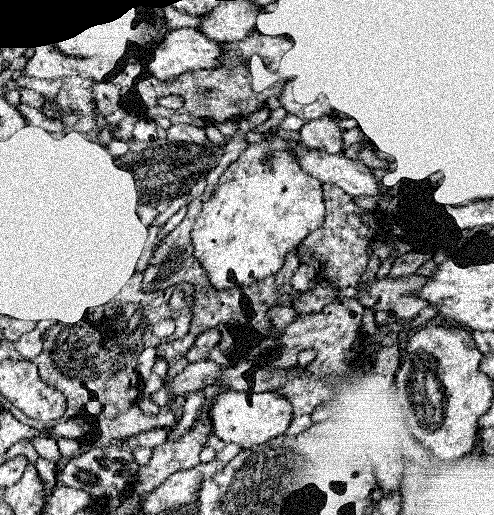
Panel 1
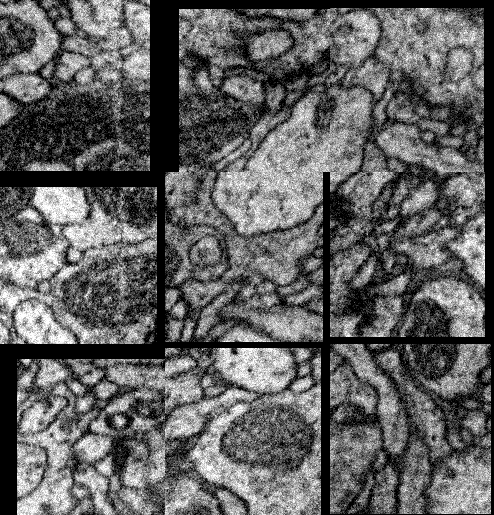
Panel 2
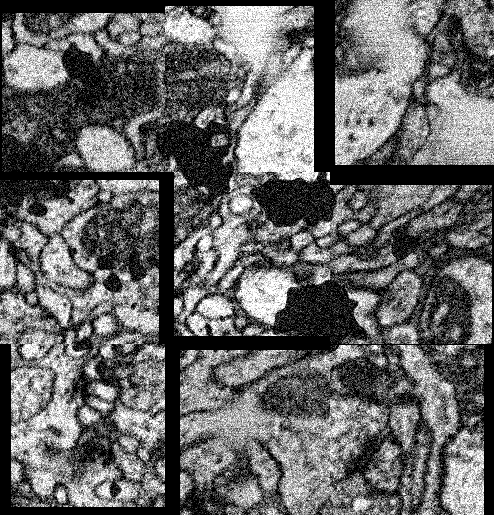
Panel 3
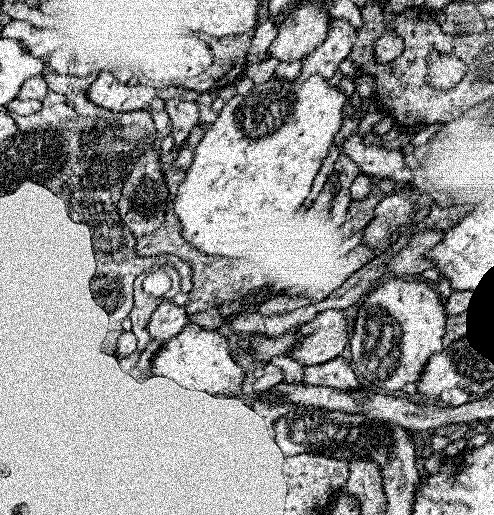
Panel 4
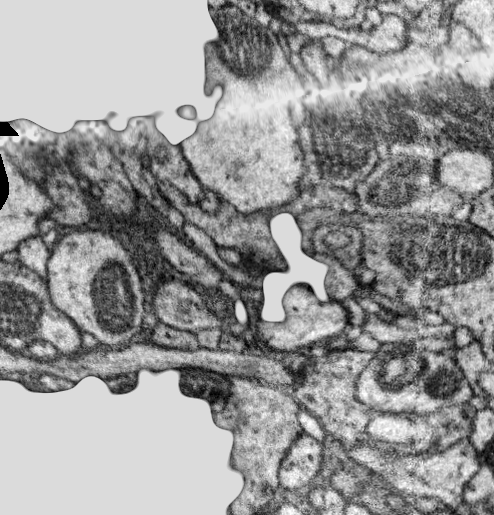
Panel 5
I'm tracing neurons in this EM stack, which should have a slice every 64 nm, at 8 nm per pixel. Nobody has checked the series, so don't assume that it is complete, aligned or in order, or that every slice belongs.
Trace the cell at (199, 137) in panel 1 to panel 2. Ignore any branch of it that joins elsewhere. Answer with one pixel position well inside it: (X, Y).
(243, 89)

